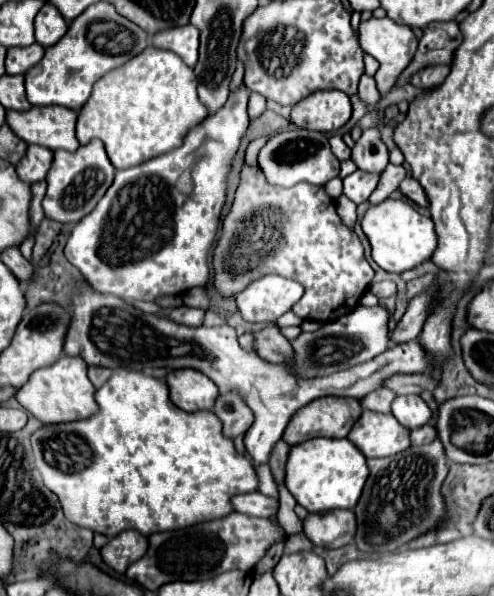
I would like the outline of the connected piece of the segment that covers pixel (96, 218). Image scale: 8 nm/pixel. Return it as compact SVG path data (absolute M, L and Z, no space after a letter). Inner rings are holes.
M240 84L214 116L192 128L184 144L168 154L156 156L140 166L118 170L114 184L108 188L104 198L98 202L92 214L82 218L64 248L64 254L70 264L74 264L84 278L90 282L90 286L96 292L112 294L118 298L128 300L148 300L152 302L158 296L168 294L182 294L190 288L204 286L210 278L208 268L208 250L216 238L220 210L226 200L226 176L232 164L232 158L240 146L240 138L244 136L248 128L248 88ZM182 174L190 174L190 180L194 180L194 190L190 196L182 194L178 190L178 180Z

